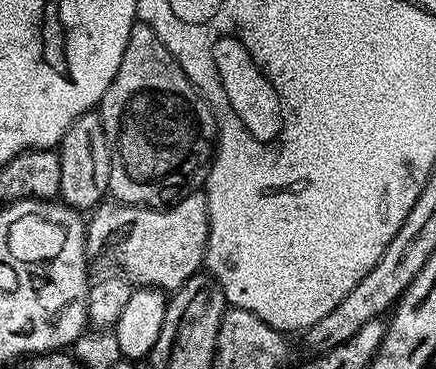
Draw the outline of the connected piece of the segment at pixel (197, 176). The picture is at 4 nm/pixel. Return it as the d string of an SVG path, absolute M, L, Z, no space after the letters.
M140 20L135 21L128 36L124 60L120 60L120 68L116 68L116 76L112 84L108 84L108 92L104 92L100 113L110 153L108 194L115 203L165 208L205 187L210 166L214 163L218 123L214 120L209 104L190 83L190 78L180 68L172 52L164 48L160 36L156 36L154 29Z

